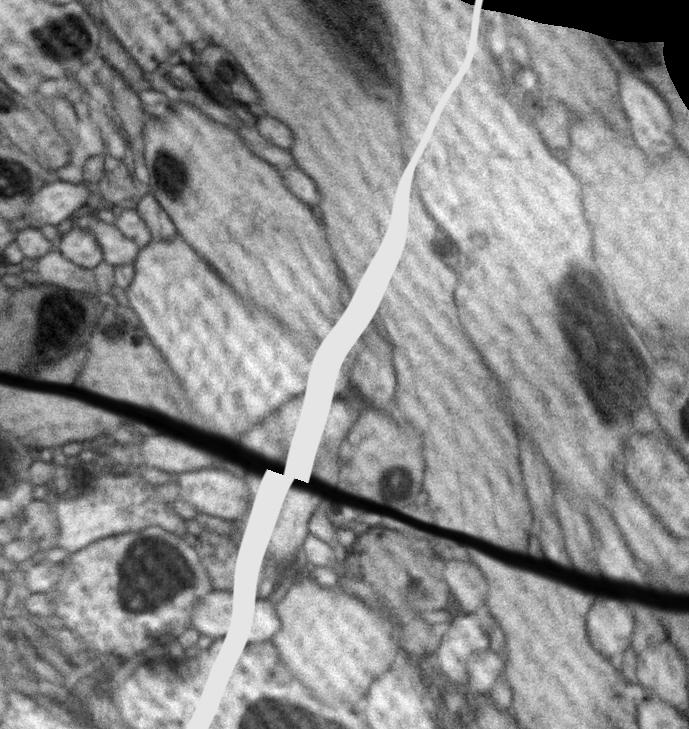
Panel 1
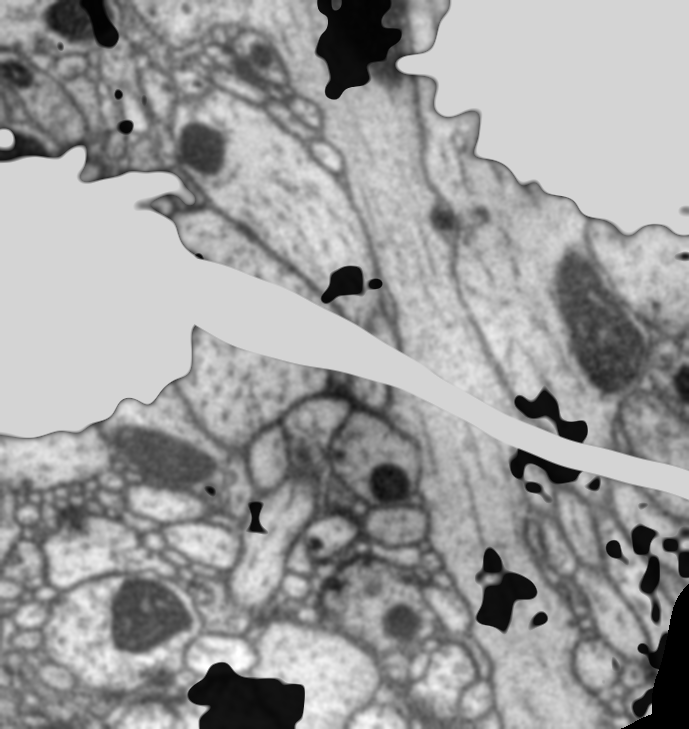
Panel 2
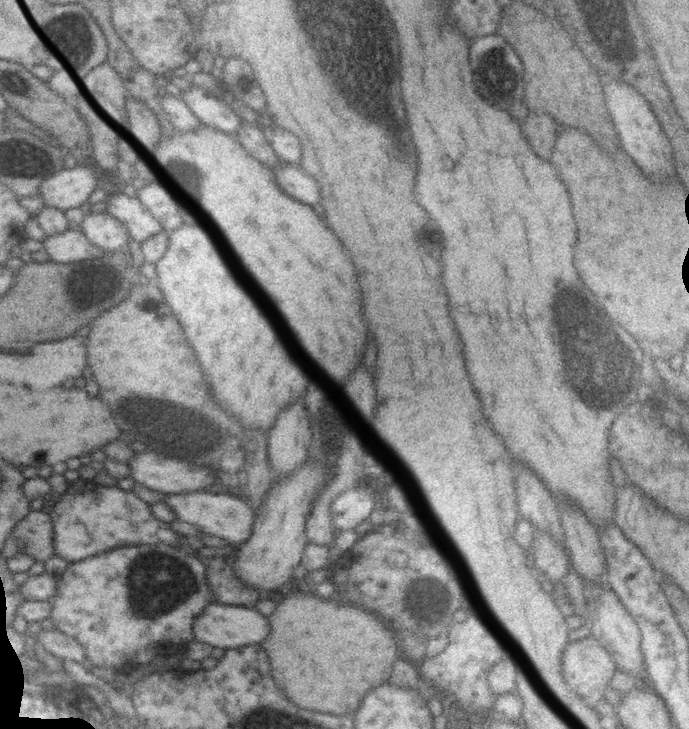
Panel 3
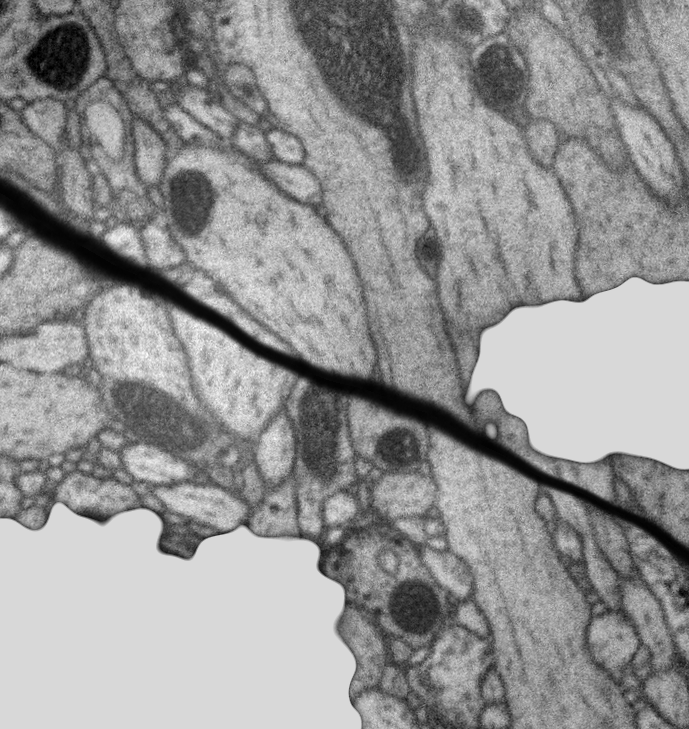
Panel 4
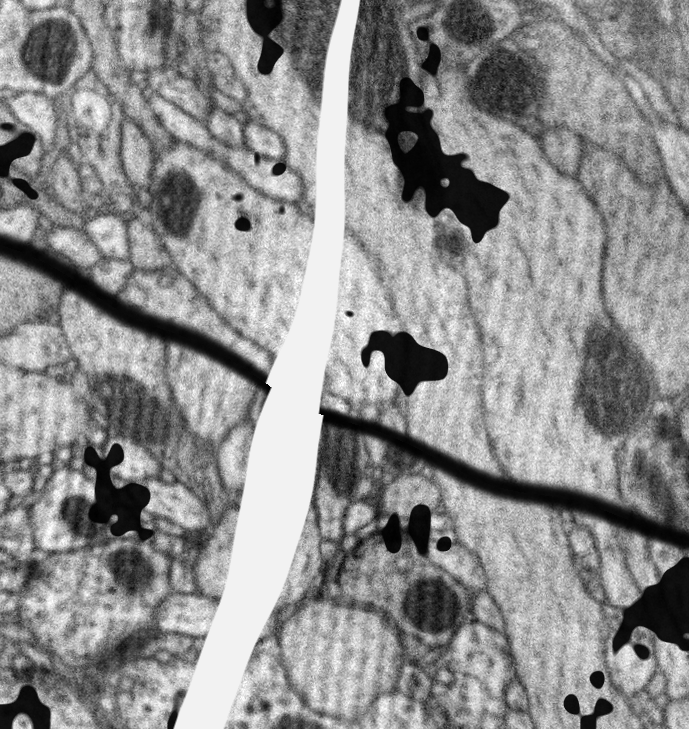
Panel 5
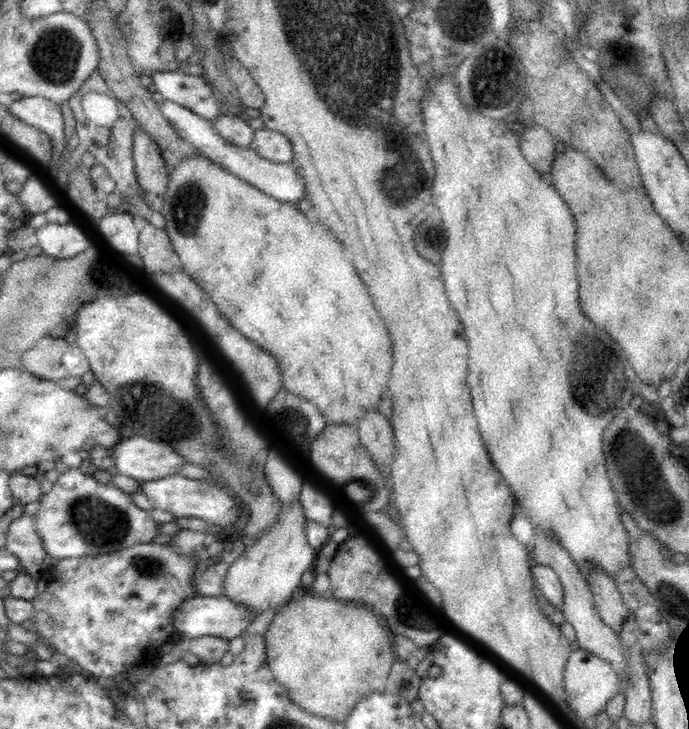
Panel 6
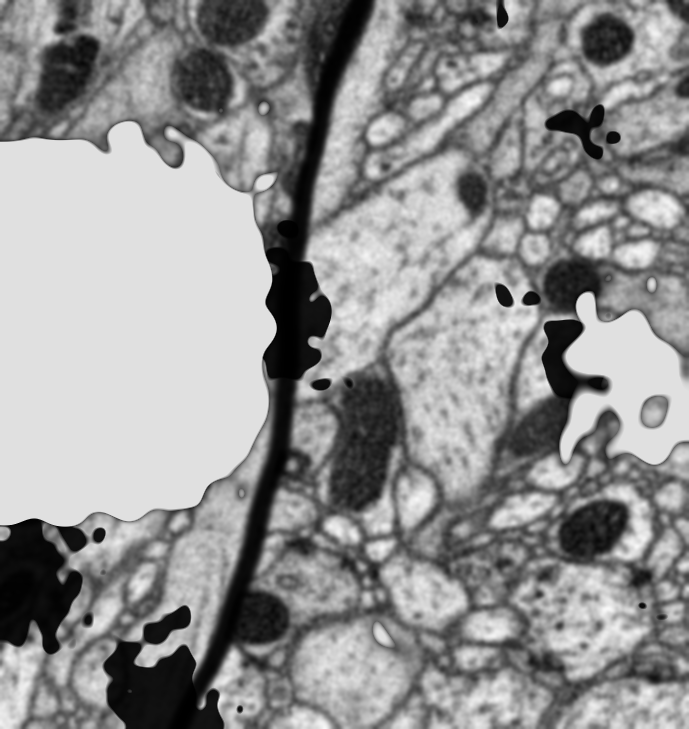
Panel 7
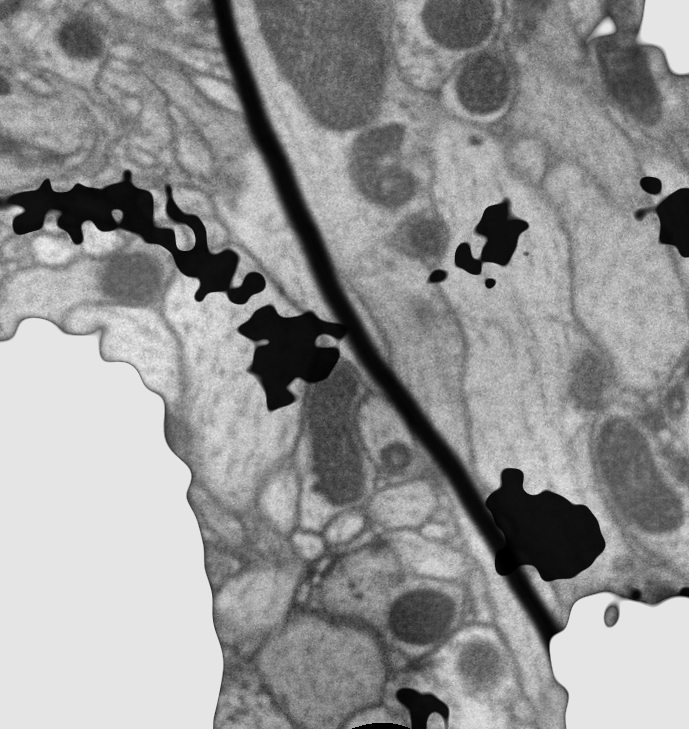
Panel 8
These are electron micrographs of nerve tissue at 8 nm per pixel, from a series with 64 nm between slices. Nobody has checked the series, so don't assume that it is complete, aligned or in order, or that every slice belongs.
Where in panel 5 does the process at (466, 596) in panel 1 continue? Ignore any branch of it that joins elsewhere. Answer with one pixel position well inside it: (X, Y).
(455, 559)

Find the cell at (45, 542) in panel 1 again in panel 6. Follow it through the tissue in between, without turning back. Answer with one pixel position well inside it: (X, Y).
(23, 540)

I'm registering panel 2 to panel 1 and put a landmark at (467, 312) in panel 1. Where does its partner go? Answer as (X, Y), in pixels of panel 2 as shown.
(466, 287)

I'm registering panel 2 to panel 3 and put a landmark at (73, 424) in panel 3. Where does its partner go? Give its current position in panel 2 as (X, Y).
(60, 450)

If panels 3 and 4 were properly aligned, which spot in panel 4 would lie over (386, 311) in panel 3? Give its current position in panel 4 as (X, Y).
(385, 328)

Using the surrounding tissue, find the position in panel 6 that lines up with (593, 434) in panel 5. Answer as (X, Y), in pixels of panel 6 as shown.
(581, 416)

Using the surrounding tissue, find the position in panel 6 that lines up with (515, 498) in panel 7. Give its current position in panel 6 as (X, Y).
(182, 483)

